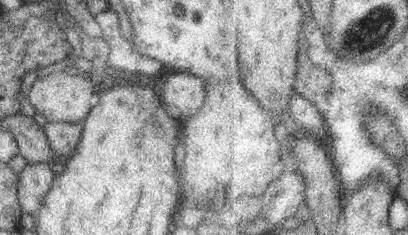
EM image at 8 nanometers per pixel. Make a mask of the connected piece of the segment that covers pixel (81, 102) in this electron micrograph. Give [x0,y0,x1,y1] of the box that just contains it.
[28,69,98,123]

